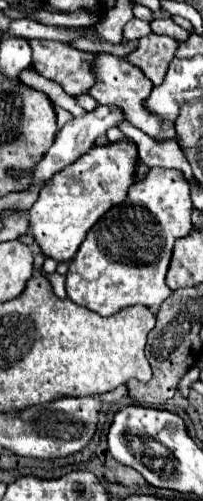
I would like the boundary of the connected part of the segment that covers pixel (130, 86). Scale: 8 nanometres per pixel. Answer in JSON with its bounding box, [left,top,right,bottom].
[89,53,177,139]

